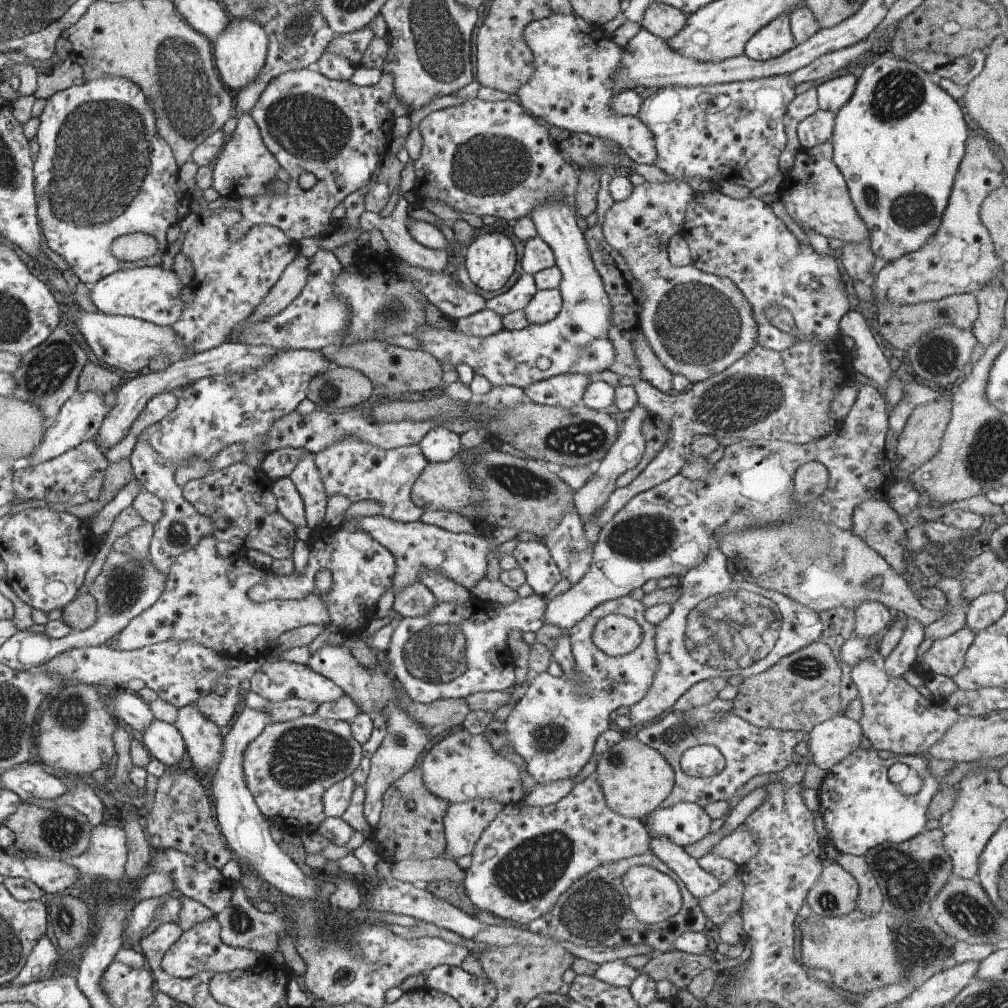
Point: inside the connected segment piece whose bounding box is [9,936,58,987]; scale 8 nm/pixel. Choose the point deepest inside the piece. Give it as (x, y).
(44, 956)

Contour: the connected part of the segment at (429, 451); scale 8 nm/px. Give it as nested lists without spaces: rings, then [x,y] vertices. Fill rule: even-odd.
[[[442,426],[432,427],[418,445],[429,463],[449,461],[462,450],[460,435]]]

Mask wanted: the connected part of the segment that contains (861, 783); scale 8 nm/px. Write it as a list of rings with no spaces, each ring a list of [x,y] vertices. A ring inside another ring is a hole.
[[[858,747],[827,771],[821,786],[818,788],[820,815],[825,822],[828,838],[832,841],[834,847],[840,853],[864,857],[871,848],[884,843],[898,844],[920,834],[928,821],[926,814],[930,801],[938,792],[940,783],[940,779],[932,777],[932,773],[927,767],[928,763],[927,755],[894,755],[894,758],[882,759],[878,756],[878,751],[874,747],[868,749]],[[898,762],[906,764],[908,768],[918,772],[918,776],[922,778],[922,788],[916,794],[903,794],[899,785],[890,782],[888,770],[890,770],[890,766],[894,766]]]

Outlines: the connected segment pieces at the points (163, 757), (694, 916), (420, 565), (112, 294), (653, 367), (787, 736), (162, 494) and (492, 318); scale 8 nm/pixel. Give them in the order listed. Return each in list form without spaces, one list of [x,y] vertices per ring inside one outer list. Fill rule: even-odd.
[[[154,720],[143,732],[142,742],[151,756],[162,761],[166,767],[187,766],[186,741],[175,724]]]
[[[649,850],[643,855],[630,858],[630,860],[618,861],[618,864],[616,864],[616,878],[610,876],[606,880],[602,880],[602,878],[588,880],[580,890],[576,890],[568,899],[566,899],[566,892],[564,891],[564,894],[560,895],[558,902],[550,913],[528,923],[528,930],[556,941],[574,943],[575,945],[587,947],[605,946],[610,948],[619,947],[620,945],[649,944],[657,952],[666,953],[674,949],[672,944],[681,934],[705,932],[705,922],[706,917],[700,908],[697,898],[688,890],[684,881],[671,868],[668,868],[668,865],[663,863],[652,850]],[[640,865],[656,867],[660,872],[668,874],[672,880],[678,883],[683,898],[682,908],[678,911],[678,914],[668,920],[654,924],[646,924],[635,917],[632,909],[628,906],[628,894],[622,888],[623,882],[620,882],[622,880],[620,876],[627,869]]]
[[[384,515],[360,518],[357,525],[368,531],[384,548],[390,549],[392,556],[395,558],[395,575],[393,576],[392,590],[399,593],[404,587],[413,583],[420,582],[419,575],[423,571],[434,571],[446,578],[452,579],[464,588],[471,591],[482,579],[486,578],[486,554],[492,551],[494,546],[508,542],[511,538],[516,537],[521,530],[510,527],[498,527],[492,537],[482,537],[469,532],[450,532],[436,525],[426,524],[424,521],[410,521],[403,523],[389,519]]]
[[[161,265],[124,269],[94,284],[91,291],[93,304],[98,311],[107,315],[136,317],[160,326],[171,327],[182,316],[187,305],[180,299],[182,281],[173,270],[165,270]]]
[[[639,322],[637,324],[638,328],[636,328],[636,332],[632,332],[632,336],[633,352],[638,359],[638,364],[640,364],[640,376],[638,379],[646,381],[654,388],[667,394],[673,388],[673,374],[657,358],[650,343],[639,328]]]
[[[716,697],[707,705],[694,707],[686,710],[686,712],[671,710],[662,720],[656,719],[656,722],[644,726],[642,730],[637,732],[636,737],[641,743],[651,746],[654,750],[660,752],[673,768],[675,774],[674,788],[668,795],[668,798],[659,806],[660,809],[665,809],[681,802],[696,803],[701,807],[705,807],[716,801],[729,802],[730,798],[732,798],[748,780],[752,780],[757,774],[758,776],[762,776],[762,774],[770,774],[771,772],[784,770],[784,768],[792,762],[792,758],[794,758],[794,746],[804,738],[804,733],[802,731],[783,731],[780,729],[754,726],[744,719],[741,719],[740,716],[733,712],[733,700],[725,700]],[[698,745],[714,745],[718,748],[725,758],[725,765],[722,772],[719,772],[716,776],[708,776],[708,778],[702,779],[700,777],[691,777],[682,770],[682,755],[688,749],[697,747]]]
[[[140,441],[135,444],[129,460],[133,470],[133,476],[148,492],[159,496],[166,505],[163,518],[155,524],[155,532],[149,551],[149,559],[158,570],[167,576],[169,568],[178,558],[178,555],[192,550],[202,537],[213,536],[214,523],[208,517],[202,516],[194,505],[191,505],[182,494],[181,486],[175,481],[175,472],[180,465],[191,464],[191,461],[171,463],[163,459],[150,446],[148,441]]]
[[[484,308],[469,317],[455,320],[452,327],[468,336],[477,337],[487,337],[505,328],[502,316],[488,308]]]

